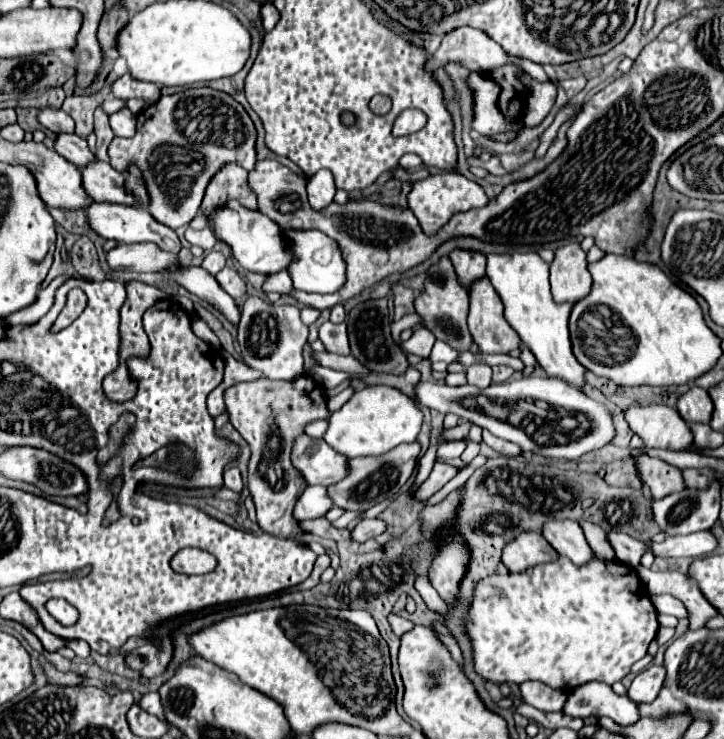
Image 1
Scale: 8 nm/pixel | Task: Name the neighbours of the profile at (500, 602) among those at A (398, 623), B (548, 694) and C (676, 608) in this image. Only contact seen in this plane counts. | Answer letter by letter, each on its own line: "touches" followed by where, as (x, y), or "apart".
A: apart
B: touches (544, 683)
C: touches (652, 605)

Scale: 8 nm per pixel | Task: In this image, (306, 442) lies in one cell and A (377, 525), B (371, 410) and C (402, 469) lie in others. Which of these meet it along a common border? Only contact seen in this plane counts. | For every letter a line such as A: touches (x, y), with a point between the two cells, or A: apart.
A: apart
B: touches (335, 449)
C: touches (342, 478)

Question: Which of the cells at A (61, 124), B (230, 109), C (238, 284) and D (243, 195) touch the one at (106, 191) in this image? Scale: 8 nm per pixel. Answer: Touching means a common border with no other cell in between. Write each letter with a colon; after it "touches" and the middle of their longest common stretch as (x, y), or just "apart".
A: apart
B: touches (115, 169)
C: apart
D: apart

